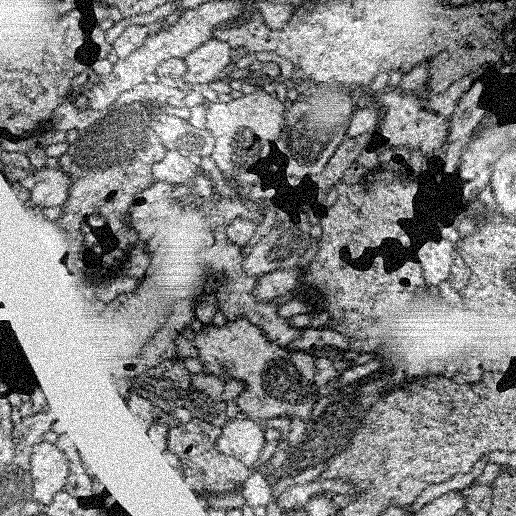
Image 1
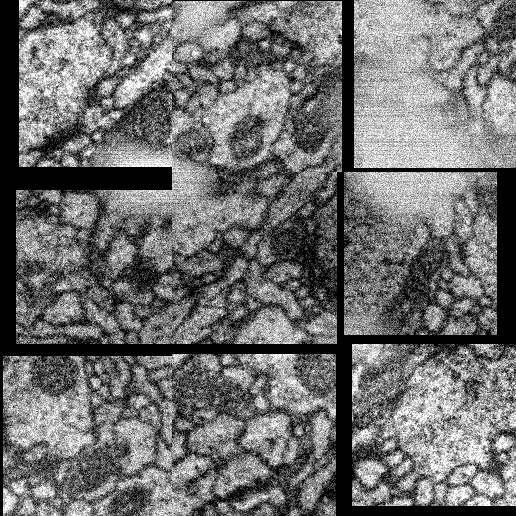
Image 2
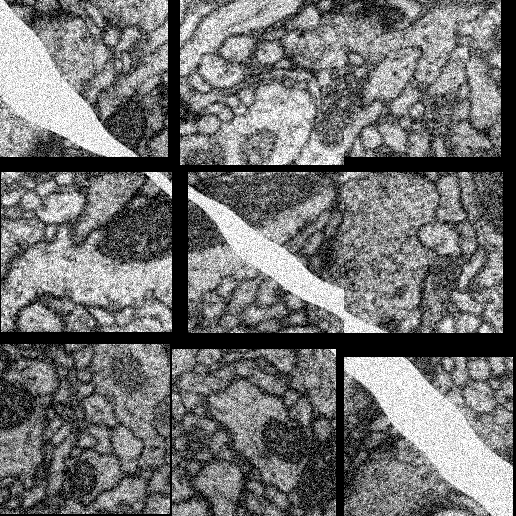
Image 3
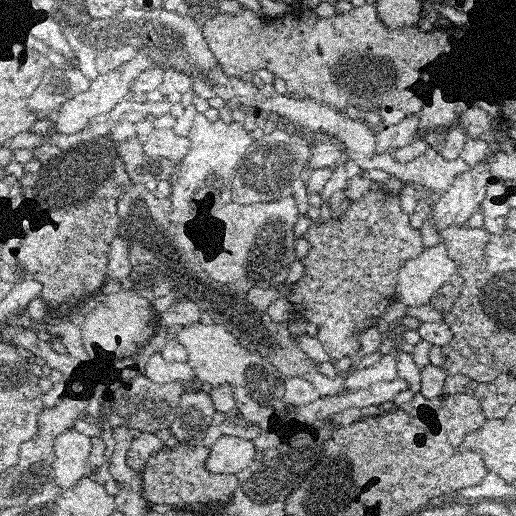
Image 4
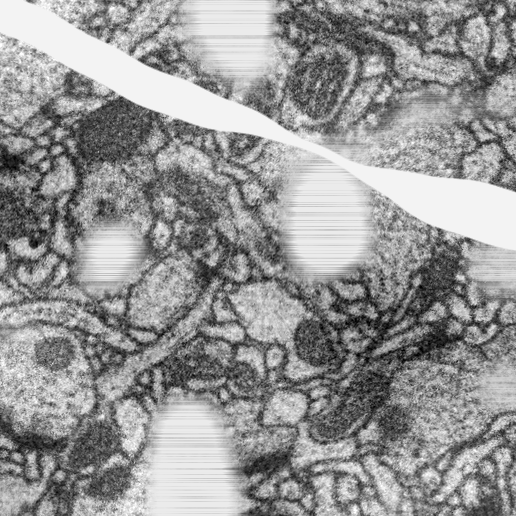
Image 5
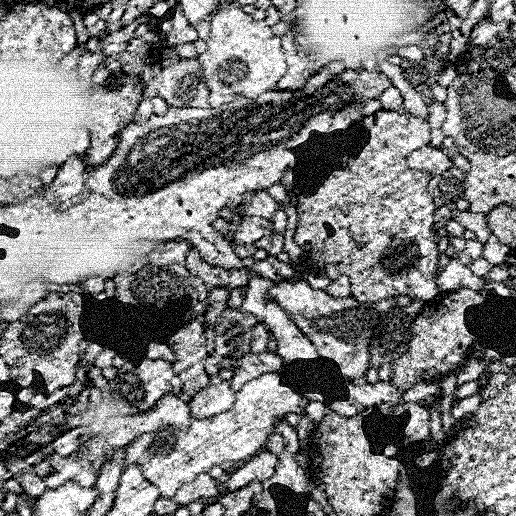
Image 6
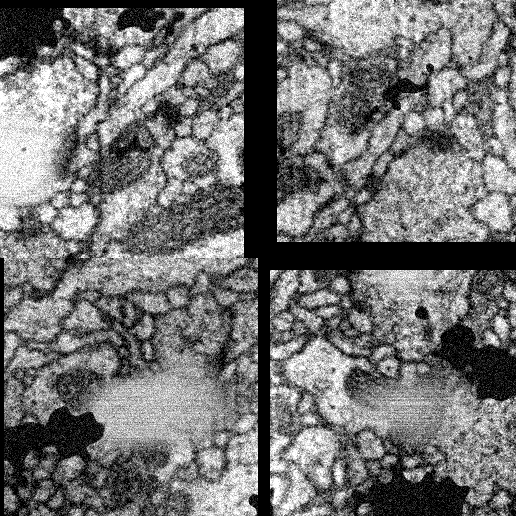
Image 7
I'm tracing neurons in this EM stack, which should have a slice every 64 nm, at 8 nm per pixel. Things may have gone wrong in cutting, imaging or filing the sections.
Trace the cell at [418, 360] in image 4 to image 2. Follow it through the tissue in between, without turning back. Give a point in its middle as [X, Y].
[461, 306]

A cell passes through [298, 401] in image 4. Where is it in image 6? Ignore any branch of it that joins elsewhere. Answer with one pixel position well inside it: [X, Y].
[341, 288]

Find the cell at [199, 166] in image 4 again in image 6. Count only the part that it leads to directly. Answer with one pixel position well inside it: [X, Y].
[245, 59]

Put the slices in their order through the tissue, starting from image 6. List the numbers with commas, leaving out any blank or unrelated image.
6, 3, 7, 2, 1, 5, 4

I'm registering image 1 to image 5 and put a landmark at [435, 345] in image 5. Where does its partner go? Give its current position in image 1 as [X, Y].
[413, 383]

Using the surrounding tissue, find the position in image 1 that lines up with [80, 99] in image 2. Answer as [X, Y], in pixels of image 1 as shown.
[62, 93]

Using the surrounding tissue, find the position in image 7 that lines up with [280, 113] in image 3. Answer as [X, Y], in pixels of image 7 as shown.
[305, 89]

